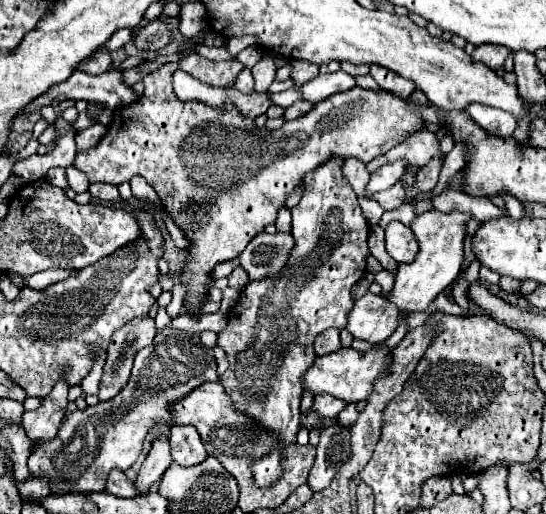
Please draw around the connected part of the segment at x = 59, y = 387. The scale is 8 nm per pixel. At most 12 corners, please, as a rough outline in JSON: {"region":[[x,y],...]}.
{"region":[[58,379],[22,427],[34,441],[54,439],[66,415],[68,383]]}

